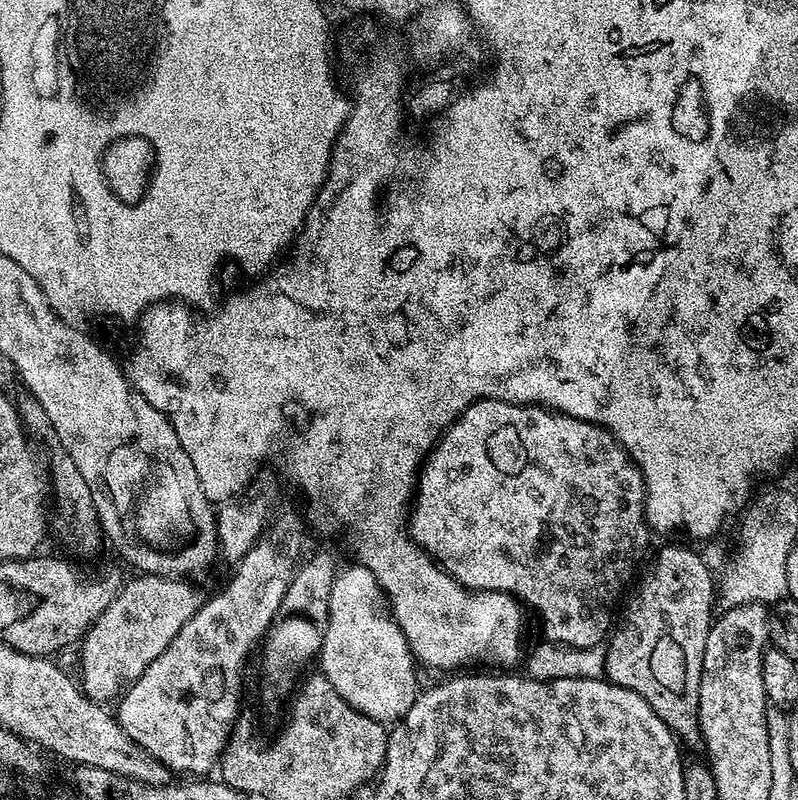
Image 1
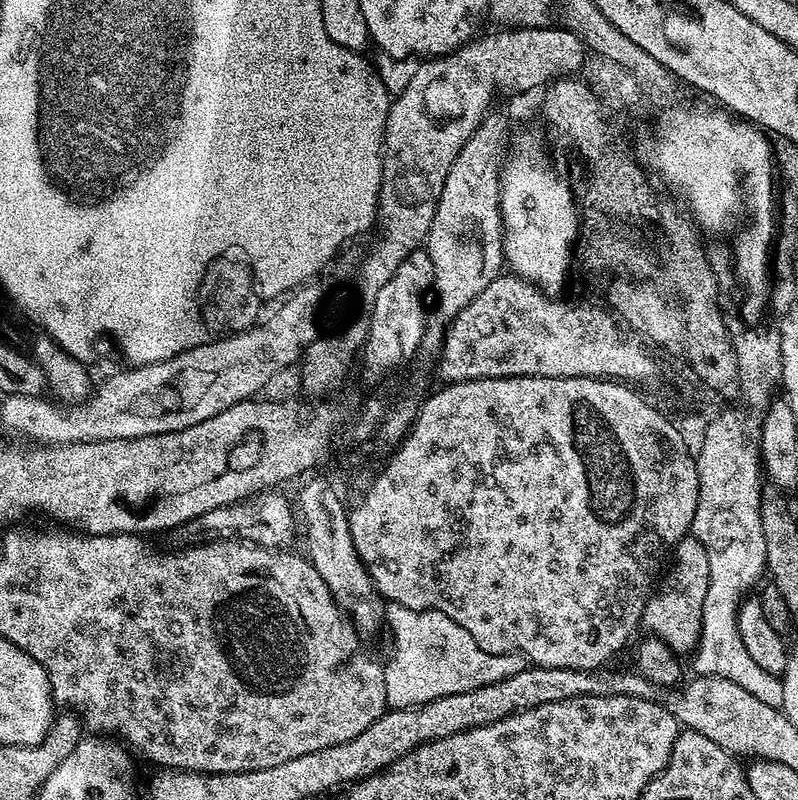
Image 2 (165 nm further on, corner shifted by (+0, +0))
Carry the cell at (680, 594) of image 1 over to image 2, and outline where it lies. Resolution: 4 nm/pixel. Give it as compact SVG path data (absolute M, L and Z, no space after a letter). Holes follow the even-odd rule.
M694 535L684 536L673 548L667 568L657 589L649 595L641 627L655 639L663 641L673 652L691 653L700 640L703 604L709 586L710 564L706 548Z

